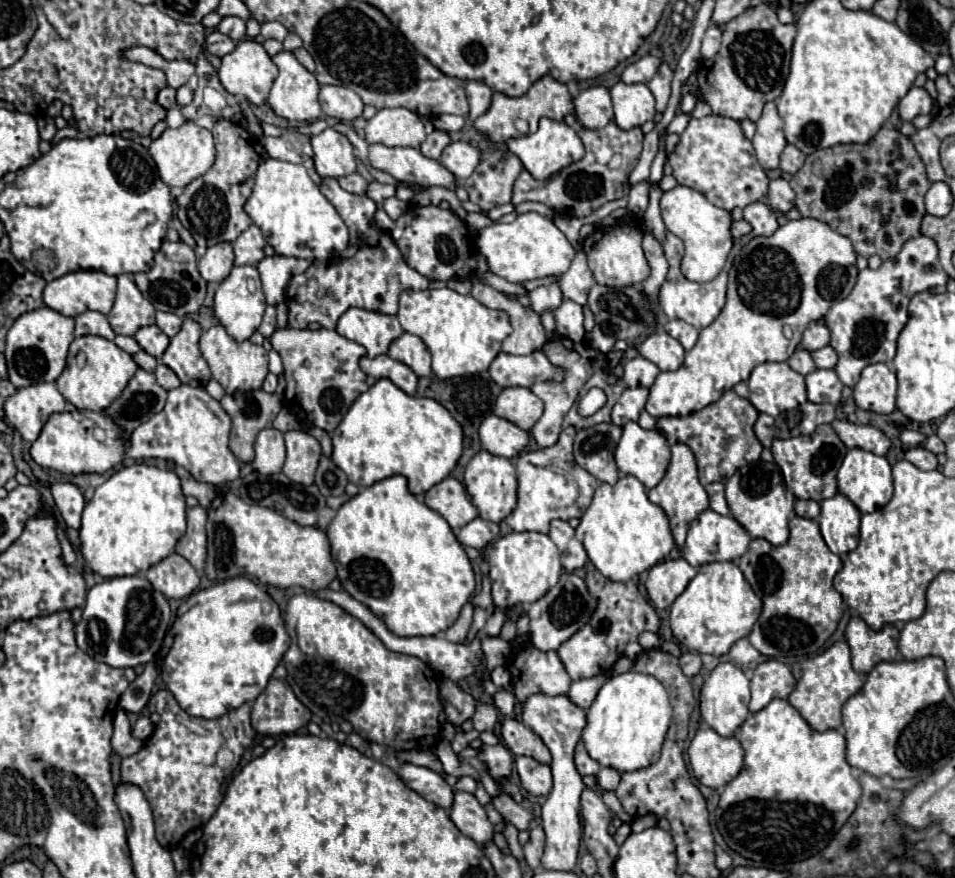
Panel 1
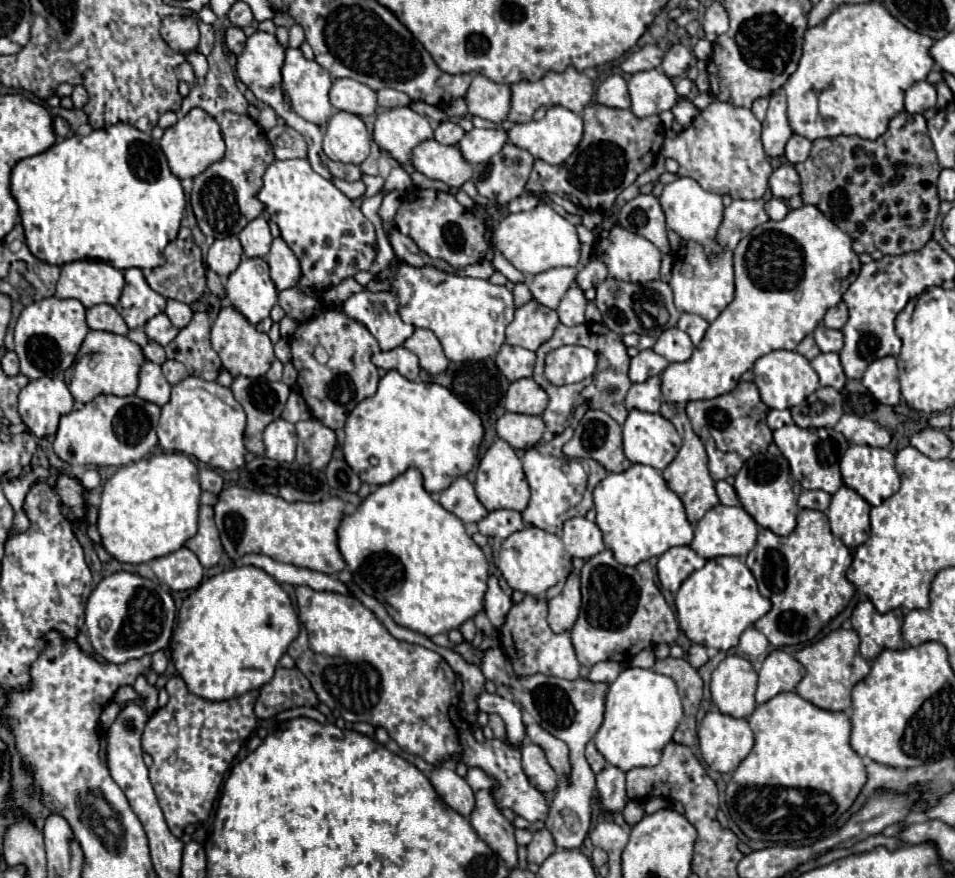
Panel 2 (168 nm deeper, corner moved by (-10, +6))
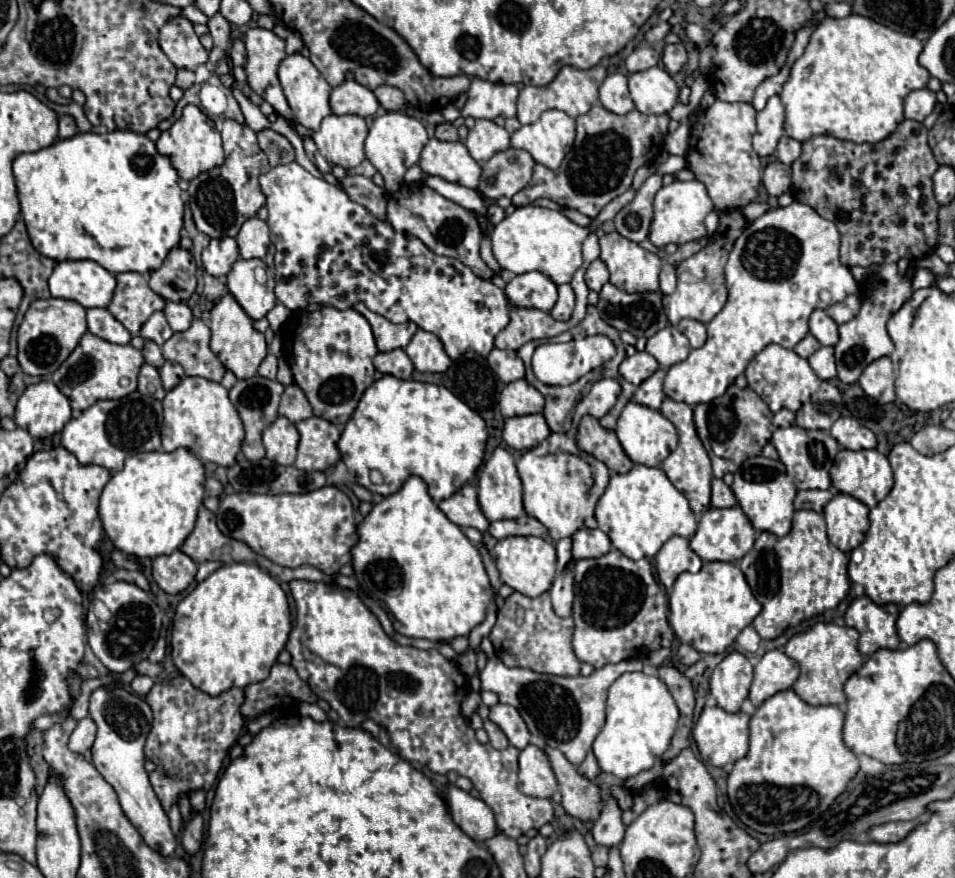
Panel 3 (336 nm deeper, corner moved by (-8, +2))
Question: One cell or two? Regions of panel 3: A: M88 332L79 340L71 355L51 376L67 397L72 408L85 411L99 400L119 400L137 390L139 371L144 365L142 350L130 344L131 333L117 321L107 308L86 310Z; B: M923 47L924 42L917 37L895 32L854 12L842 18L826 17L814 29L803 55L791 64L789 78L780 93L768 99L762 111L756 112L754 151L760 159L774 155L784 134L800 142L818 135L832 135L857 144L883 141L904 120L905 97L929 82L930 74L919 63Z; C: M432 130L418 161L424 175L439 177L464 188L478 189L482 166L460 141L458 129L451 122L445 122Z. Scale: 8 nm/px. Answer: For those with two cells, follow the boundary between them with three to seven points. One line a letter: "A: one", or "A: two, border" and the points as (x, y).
A: two, border (87, 332), (91, 332), (110, 342), (129, 344)
B: two, border (778, 95), (784, 107), (783, 130), (785, 133)
C: two, border (432, 135), (440, 140), (459, 140)

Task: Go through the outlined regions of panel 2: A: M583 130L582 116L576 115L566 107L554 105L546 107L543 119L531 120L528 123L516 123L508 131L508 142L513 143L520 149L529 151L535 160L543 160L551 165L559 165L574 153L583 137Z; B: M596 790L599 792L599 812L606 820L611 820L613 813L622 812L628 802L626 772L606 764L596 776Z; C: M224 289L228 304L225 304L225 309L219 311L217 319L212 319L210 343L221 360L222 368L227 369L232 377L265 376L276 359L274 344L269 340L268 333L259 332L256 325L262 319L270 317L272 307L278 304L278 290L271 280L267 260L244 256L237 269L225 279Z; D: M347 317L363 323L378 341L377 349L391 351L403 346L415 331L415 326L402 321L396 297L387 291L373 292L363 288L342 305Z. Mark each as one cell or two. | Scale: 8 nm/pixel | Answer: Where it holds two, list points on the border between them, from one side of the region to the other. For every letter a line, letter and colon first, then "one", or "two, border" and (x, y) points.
A: one
B: one
C: two, border (227, 304), (234, 306), (255, 326)
D: one

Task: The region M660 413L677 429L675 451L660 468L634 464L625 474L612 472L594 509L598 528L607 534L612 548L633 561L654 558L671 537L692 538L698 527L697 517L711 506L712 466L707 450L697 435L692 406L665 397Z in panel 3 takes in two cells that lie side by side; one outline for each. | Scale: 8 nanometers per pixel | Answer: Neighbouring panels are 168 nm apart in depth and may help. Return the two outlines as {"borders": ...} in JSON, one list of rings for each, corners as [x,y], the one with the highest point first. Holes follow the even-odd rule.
{"borders":[[[[665,397],[663,398],[660,413],[673,423],[678,434],[678,444],[675,451],[672,451],[669,457],[663,461],[660,469],[665,472],[665,475],[667,475],[667,478],[675,485],[677,490],[685,495],[689,506],[691,506],[691,511],[693,511],[694,515],[699,517],[711,506],[713,475],[709,455],[697,435],[693,420],[692,406]]],[[[634,464],[625,474],[610,474],[608,485],[598,497],[594,517],[598,528],[609,537],[612,548],[633,561],[654,558],[671,537],[692,538],[698,527],[697,516],[685,495],[669,481],[665,472],[639,464]]]]}

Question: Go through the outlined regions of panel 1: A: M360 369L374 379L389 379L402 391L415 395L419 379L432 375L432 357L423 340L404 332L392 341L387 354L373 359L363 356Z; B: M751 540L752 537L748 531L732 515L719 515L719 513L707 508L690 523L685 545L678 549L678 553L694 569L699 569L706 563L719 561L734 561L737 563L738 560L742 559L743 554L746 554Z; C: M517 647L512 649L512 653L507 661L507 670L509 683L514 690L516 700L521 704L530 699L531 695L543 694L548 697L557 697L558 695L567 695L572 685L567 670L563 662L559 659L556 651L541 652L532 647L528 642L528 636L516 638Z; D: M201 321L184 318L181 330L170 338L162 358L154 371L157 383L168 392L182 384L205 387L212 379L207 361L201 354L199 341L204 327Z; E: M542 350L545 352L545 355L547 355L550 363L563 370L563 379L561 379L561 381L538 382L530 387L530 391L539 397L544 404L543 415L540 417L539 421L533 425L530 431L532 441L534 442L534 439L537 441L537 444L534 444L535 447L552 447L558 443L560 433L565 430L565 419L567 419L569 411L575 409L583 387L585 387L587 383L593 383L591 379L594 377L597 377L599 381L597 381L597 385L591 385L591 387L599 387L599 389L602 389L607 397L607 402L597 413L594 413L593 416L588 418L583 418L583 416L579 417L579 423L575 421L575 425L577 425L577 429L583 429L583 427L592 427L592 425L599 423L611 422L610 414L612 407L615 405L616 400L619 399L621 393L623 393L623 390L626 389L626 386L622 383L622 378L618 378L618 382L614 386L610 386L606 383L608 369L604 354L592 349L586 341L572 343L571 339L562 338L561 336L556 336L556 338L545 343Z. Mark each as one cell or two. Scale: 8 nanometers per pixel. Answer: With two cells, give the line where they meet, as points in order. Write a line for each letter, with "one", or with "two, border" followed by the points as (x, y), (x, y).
A: two, border (386, 354), (404, 362), (419, 378)
B: one
C: one
D: two, border (159, 361), (166, 364), (182, 383)
E: one

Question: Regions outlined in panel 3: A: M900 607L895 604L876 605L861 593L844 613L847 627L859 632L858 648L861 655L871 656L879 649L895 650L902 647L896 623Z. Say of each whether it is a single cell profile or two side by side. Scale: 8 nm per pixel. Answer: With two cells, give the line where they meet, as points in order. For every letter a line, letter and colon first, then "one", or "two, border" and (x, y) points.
A: one

